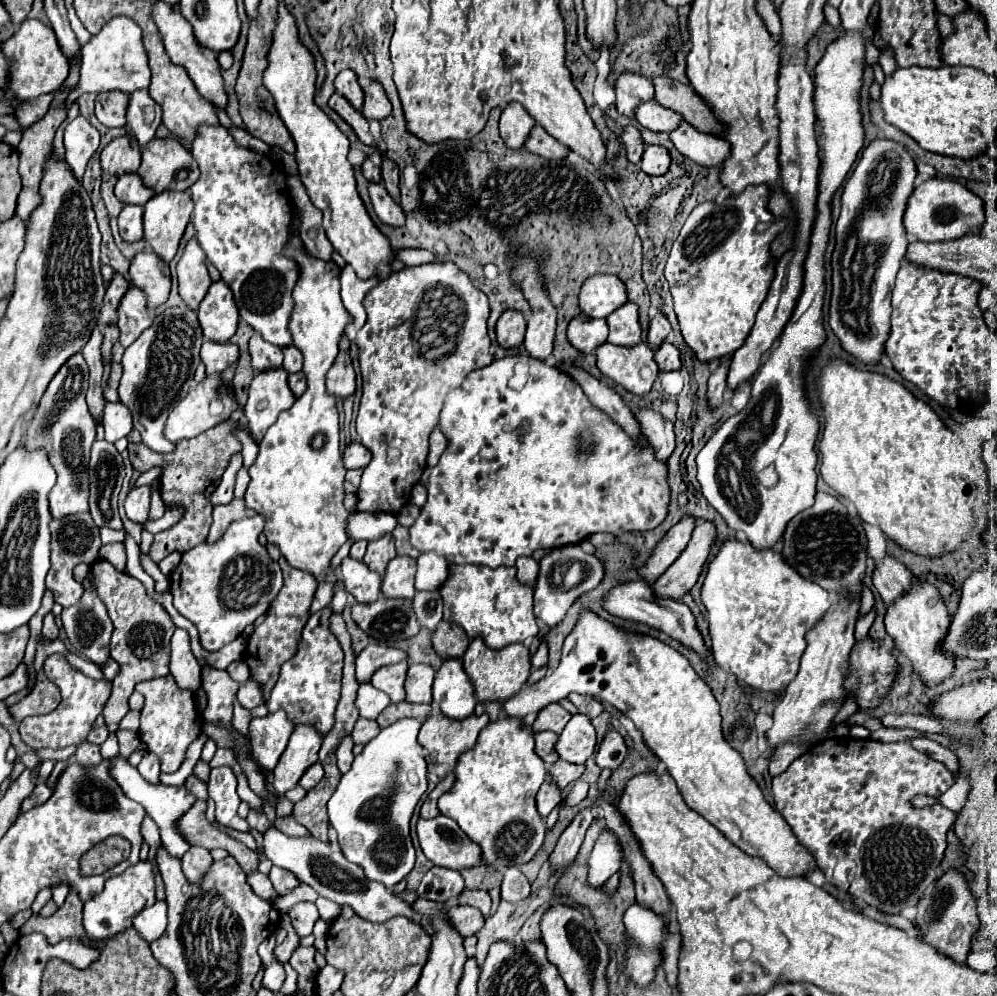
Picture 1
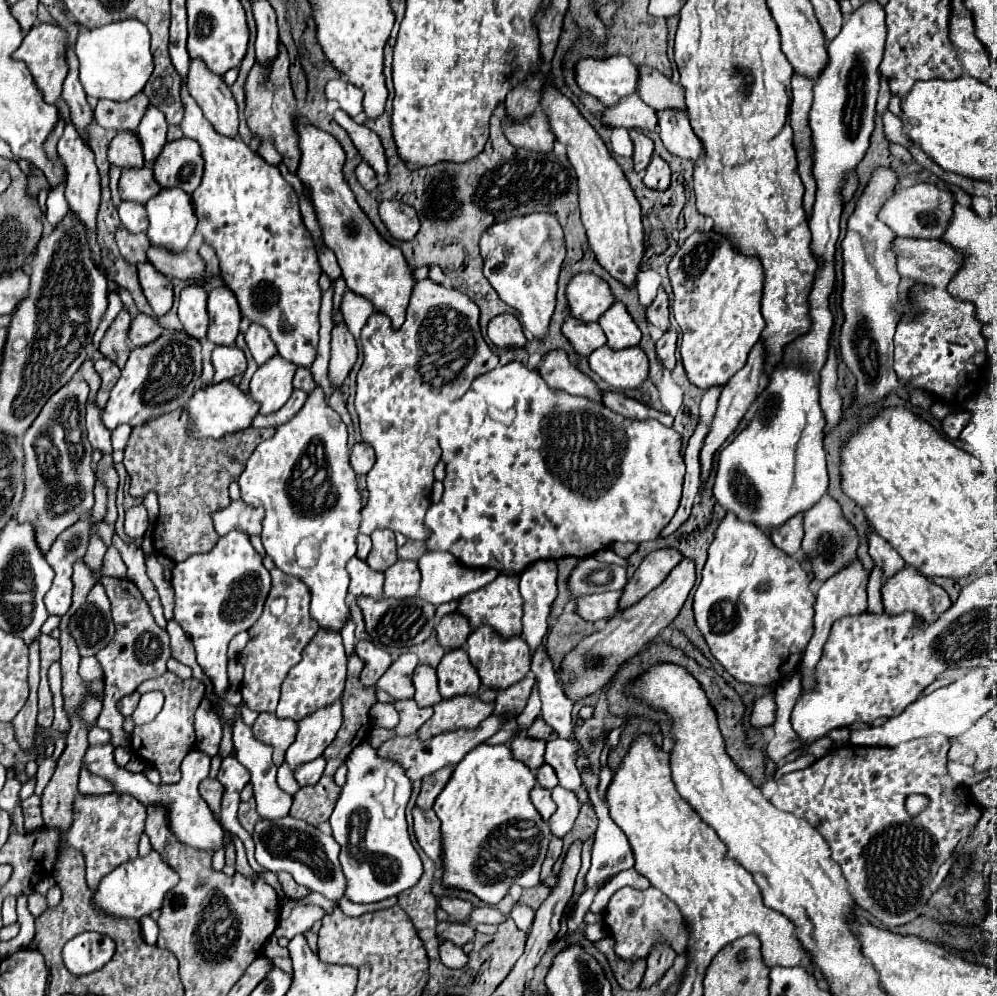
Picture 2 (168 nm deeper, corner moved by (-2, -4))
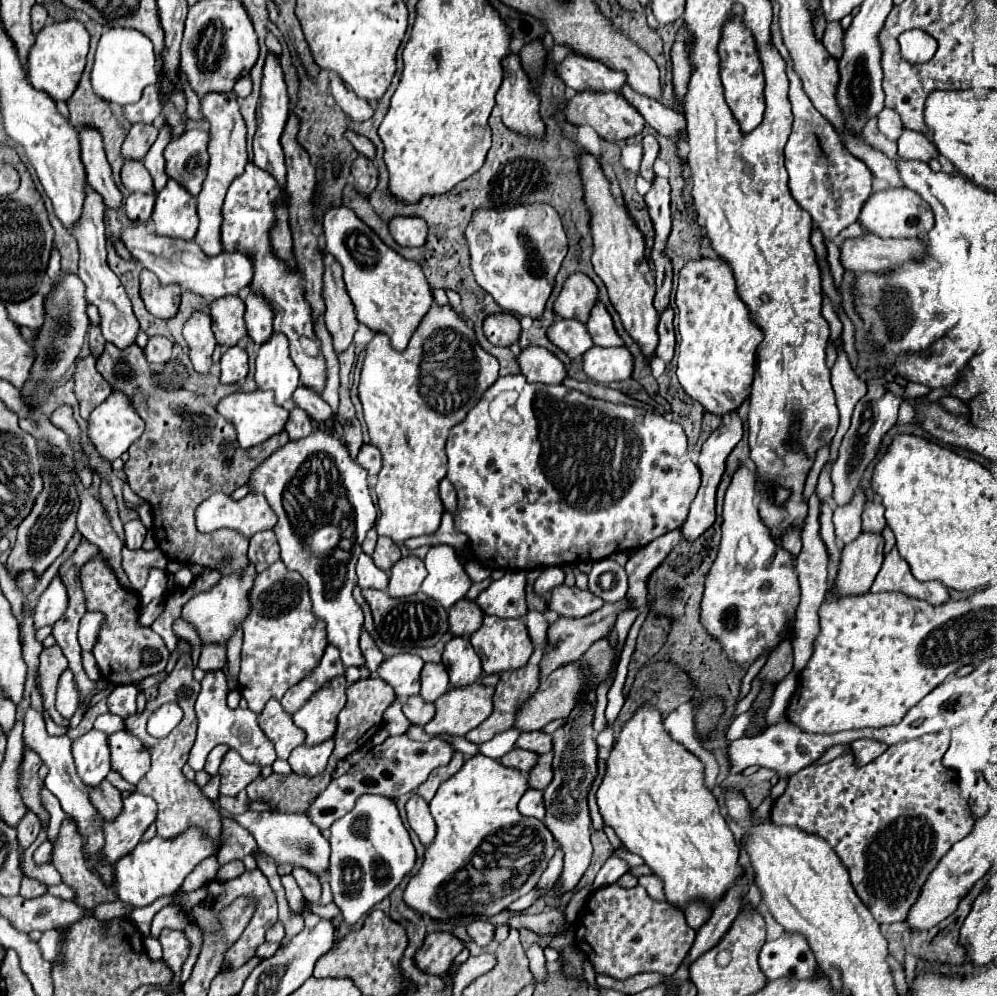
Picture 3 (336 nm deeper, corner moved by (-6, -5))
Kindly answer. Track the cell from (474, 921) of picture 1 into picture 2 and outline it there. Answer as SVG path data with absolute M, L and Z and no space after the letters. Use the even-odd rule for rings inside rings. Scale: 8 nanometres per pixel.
M439 922L437 924L437 938L439 942L449 940L455 946L463 946L475 936L475 930L469 924L457 924L457 922Z

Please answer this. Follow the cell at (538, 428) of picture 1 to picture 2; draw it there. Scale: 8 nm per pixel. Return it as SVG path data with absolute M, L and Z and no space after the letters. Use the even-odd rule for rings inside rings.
M521 362L497 366L495 370L473 380L467 394L463 398L455 400L451 404L451 408L439 418L439 446L443 450L441 458L443 458L445 470L447 470L447 476L443 480L445 492L443 492L441 502L433 504L427 510L425 524L427 524L427 528L431 528L431 536L425 544L429 550L451 552L461 564L465 564L469 568L493 568L497 572L513 570L519 574L537 560L559 560L565 556L587 558L599 550L609 548L613 542L641 544L645 540L655 540L679 508L681 488L683 488L683 478L685 478L685 460L681 456L681 434L677 434L673 428L667 428L657 420L631 420L631 418L611 412L597 400L573 396L563 390L553 390L545 384L545 380L539 376L539 372L527 370ZM487 406L499 408L503 412L513 410L511 424L491 418Z

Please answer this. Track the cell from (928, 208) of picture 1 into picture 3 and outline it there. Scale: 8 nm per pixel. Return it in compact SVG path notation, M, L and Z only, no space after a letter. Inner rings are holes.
M899 187L873 193L861 209L859 223L879 237L925 237L933 229L935 217L927 207L927 203L915 191Z

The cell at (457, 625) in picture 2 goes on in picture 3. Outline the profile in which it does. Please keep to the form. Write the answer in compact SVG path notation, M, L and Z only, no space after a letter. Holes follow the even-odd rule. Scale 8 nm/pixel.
M467 599L457 601L451 609L449 609L449 633L453 637L469 637L473 635L483 621L483 611Z

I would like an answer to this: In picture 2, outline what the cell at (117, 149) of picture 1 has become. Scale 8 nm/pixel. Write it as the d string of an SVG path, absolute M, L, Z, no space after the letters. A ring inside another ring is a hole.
M117 132L109 144L109 162L119 168L143 168L143 150L139 148L139 138L129 132Z

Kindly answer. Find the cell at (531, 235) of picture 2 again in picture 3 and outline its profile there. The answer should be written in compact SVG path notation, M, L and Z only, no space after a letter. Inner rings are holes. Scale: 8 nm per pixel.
M539 203L507 211L477 209L465 229L465 237L477 283L491 293L505 311L539 319L553 291L551 281L567 255L567 235L559 213L551 205Z

